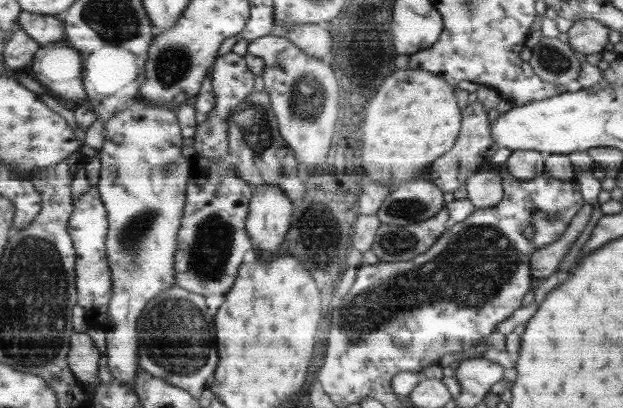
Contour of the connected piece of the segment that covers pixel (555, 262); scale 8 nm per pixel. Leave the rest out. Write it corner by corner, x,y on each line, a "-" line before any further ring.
592,204
583,205
582,209
579,209
572,219
572,223
568,224
566,231
556,241
534,251
530,258
532,277
537,277
540,281
557,271
560,262
566,256
574,241
584,231
593,209

